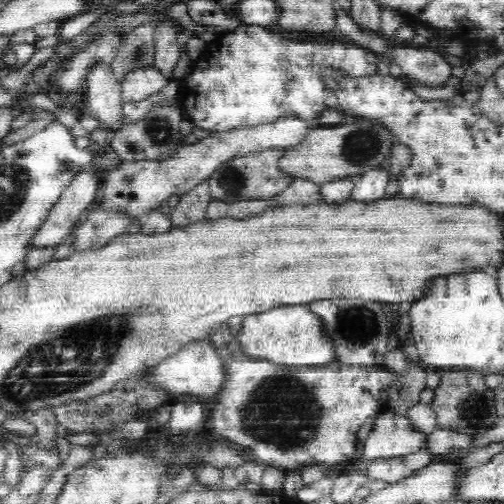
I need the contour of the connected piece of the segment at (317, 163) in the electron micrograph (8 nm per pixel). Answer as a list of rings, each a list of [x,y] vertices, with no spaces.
[[[359,120],[354,124],[338,124],[315,128],[303,143],[284,150],[277,160],[276,168],[293,179],[305,180],[319,185],[334,180],[352,179],[363,172],[388,163],[391,146],[397,140],[390,140],[390,135],[375,120]]]

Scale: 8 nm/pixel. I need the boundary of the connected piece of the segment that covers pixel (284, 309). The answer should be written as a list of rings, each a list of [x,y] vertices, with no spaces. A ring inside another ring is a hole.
[[[282,305],[242,318],[237,343],[233,348],[250,360],[263,360],[278,366],[316,366],[332,358],[328,339],[324,336],[320,319],[307,305]]]

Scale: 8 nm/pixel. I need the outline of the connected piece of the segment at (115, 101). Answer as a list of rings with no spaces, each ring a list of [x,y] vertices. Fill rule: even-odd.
[[[92,62],[86,69],[84,110],[95,117],[103,128],[117,129],[121,125],[117,121],[121,84],[111,64]]]

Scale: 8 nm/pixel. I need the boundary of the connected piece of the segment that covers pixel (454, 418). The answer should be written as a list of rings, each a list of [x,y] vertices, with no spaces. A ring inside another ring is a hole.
[[[447,369],[441,371],[441,381],[434,390],[433,408],[439,419],[439,427],[450,428],[470,437],[488,429],[497,418],[495,395],[486,386],[485,374],[471,369]]]

